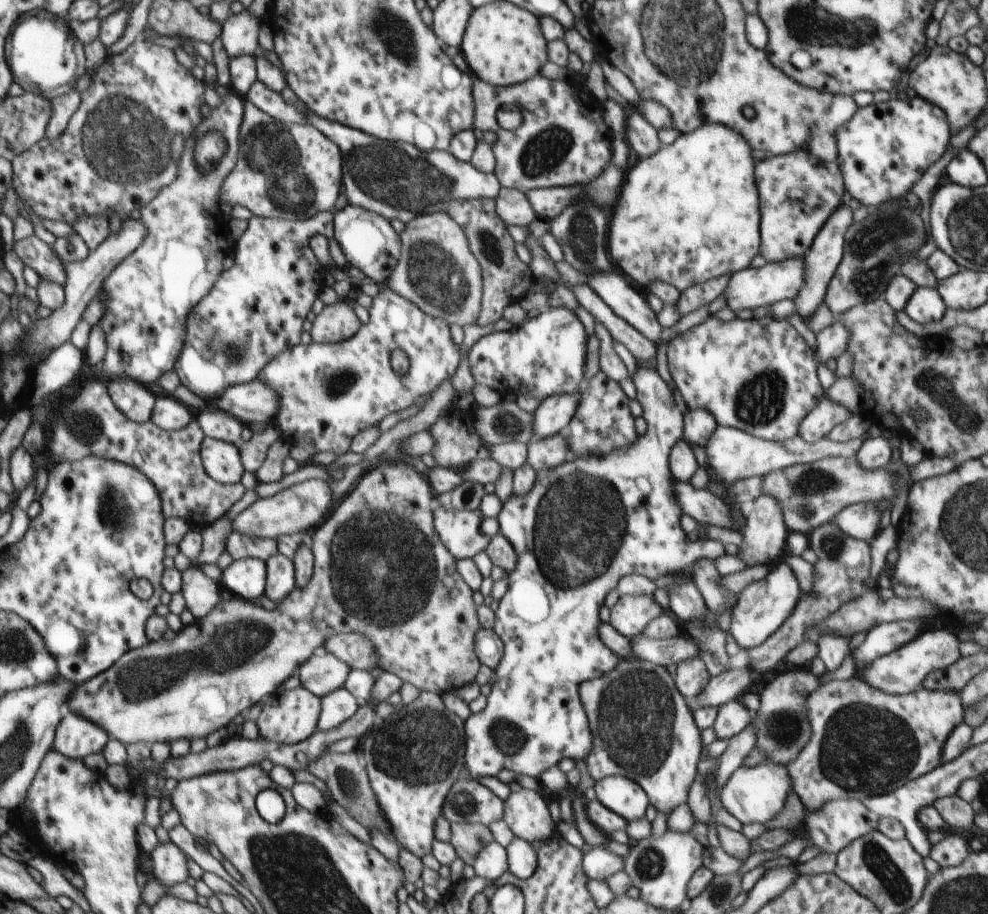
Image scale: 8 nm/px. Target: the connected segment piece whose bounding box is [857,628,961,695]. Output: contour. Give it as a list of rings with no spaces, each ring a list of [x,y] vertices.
[[[928,628],[921,631],[916,638],[912,638],[908,644],[896,648],[881,658],[876,658],[857,678],[886,694],[904,695],[921,689],[924,678],[930,672],[946,669],[960,658],[960,640],[956,635],[946,629]]]

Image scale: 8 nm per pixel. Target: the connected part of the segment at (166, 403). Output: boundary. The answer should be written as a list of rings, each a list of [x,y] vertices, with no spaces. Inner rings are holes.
[[[170,396],[157,398],[152,421],[166,431],[178,431],[192,422],[190,410]]]

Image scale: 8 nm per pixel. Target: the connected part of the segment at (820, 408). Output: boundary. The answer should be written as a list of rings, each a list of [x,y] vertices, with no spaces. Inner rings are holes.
[[[826,392],[818,400],[818,406],[808,412],[808,416],[798,426],[798,437],[809,444],[815,444],[827,437],[838,424],[848,420],[852,415],[848,408],[838,402],[828,400]]]

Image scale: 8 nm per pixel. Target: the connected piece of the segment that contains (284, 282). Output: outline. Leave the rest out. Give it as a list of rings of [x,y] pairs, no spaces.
[[[330,211],[318,213],[304,220],[282,220],[282,218],[251,217],[248,228],[236,241],[234,266],[223,270],[205,298],[202,298],[186,320],[186,340],[178,356],[174,372],[180,384],[186,386],[204,401],[218,398],[226,388],[250,383],[261,374],[266,366],[280,352],[301,344],[304,321],[307,320],[314,301],[326,286],[327,268],[318,262],[309,242],[316,234],[327,239],[334,238],[333,214]]]

